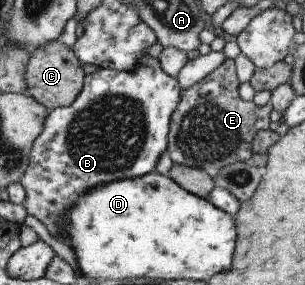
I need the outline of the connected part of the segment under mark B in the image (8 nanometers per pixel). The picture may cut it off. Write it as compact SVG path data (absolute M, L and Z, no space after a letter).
M148 54L128 72L100 68L93 74L87 74L84 89L76 101L70 106L50 111L44 133L32 147L32 161L22 177L26 189L22 205L27 213L43 223L54 238L68 245L72 240L62 223L68 220L68 211L80 195L89 188L113 180L136 178L155 170L163 151L168 149L172 117L182 99L180 81L163 69L159 57L150 57Z

